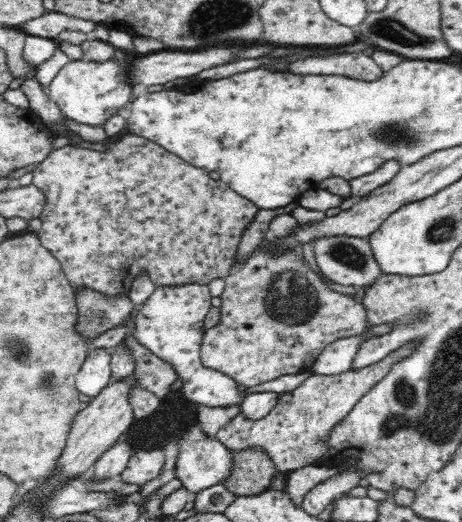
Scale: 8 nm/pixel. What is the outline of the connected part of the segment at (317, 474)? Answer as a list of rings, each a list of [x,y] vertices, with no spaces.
[[[310,465],[300,470],[287,474],[288,488],[287,494],[293,498],[293,502],[299,506],[311,488],[316,484],[328,480],[334,474],[338,474],[338,468],[328,468],[328,466]]]

